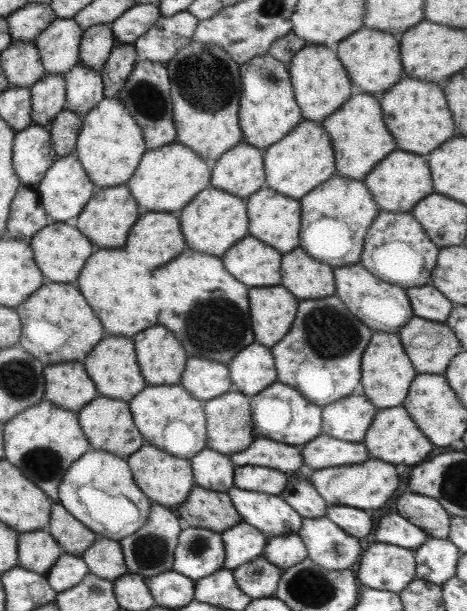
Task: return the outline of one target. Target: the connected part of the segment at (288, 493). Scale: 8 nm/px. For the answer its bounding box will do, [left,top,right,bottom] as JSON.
[279,476,326,519]

